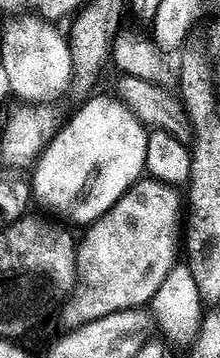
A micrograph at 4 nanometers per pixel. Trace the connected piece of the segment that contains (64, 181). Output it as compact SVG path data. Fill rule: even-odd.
M97 96L87 99L74 118L59 129L32 174L35 201L71 225L89 226L110 212L123 194L143 179L146 166L147 173L164 184L182 186L190 179L192 155L187 145L167 132L150 134L122 99Z

